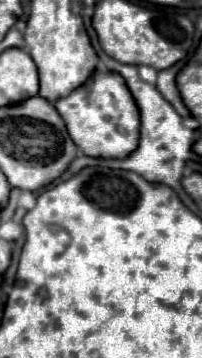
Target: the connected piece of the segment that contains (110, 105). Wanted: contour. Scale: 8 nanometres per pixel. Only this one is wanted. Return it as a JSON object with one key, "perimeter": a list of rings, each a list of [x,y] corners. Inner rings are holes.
{"perimeter":[[[95,71],[81,87],[55,101],[73,143],[89,157],[127,157],[139,139],[139,109],[125,79],[113,71]]]}

